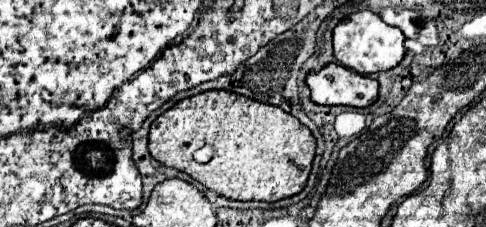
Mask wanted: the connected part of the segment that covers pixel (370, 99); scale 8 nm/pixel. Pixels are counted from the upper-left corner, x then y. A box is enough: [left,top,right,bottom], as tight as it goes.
[308,64,378,108]

